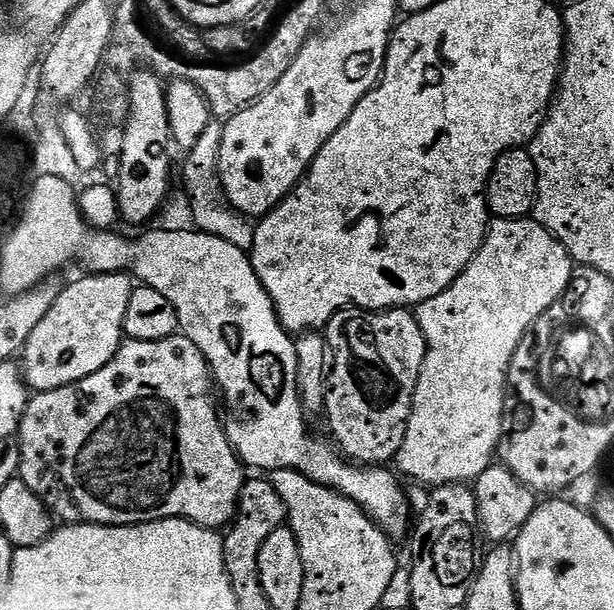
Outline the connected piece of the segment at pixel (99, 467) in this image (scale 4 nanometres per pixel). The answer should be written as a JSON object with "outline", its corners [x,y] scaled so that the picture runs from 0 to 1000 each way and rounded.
{"outline":[[[282,551],[270,557],[244,557],[243,561],[238,557],[204,559],[195,575],[173,598],[160,603],[160,610],[112,633],[59,643],[47,651],[46,667],[36,682],[29,707],[29,723],[36,741],[29,780],[39,789],[42,800],[49,800],[49,807],[55,807],[67,816],[86,844],[104,859],[223,862],[233,856],[301,849],[303,854],[334,862],[339,869],[357,870],[370,864],[384,848],[384,836],[391,830],[391,808],[401,789],[401,766],[384,746],[384,736],[371,718],[362,685],[358,692],[352,659],[345,654],[345,639],[349,646],[349,621],[340,608],[339,593],[329,584],[322,564],[316,564],[309,556]]]}

